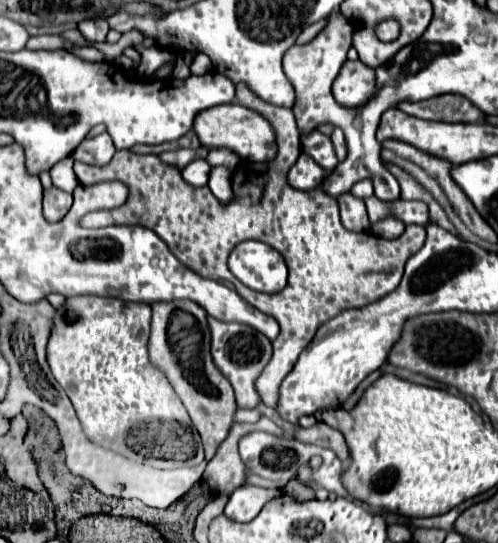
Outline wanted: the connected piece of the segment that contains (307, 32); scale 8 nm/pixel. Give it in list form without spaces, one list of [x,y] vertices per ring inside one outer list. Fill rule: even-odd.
[[[322,19],[320,23],[314,23],[312,27],[306,27],[306,29],[300,33],[300,39],[298,39],[296,43],[298,43],[298,45],[302,45],[302,43],[312,41],[312,39],[314,39],[322,29],[324,29],[324,25],[326,25],[326,23],[328,23],[328,19]]]

